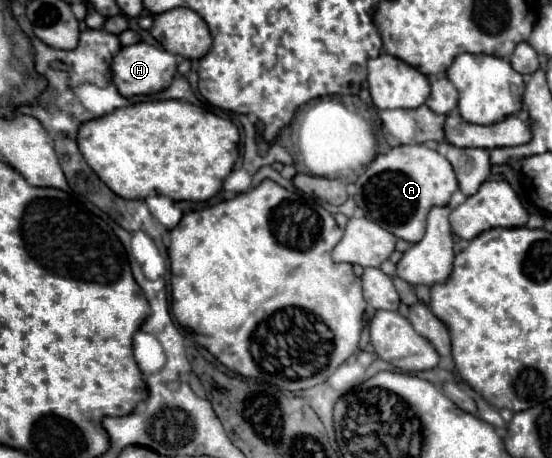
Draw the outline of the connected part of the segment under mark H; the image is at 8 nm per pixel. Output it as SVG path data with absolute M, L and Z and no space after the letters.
M137 42L137 44L121 48L121 52L113 58L113 64L111 64L113 82L119 90L119 94L125 98L147 96L147 94L165 90L171 84L171 80L175 78L175 72L177 72L177 56L167 52L161 46L151 46L145 42Z

